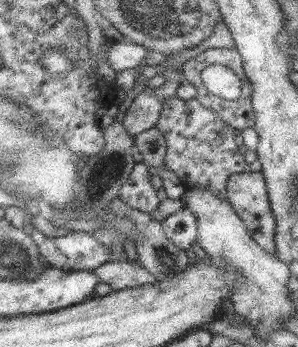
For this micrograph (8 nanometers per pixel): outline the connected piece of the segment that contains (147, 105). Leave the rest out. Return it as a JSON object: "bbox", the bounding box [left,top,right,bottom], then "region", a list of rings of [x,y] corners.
{"bbox":[121,91,162,137],"region":[[[151,91],[140,92],[127,108],[121,124],[132,137],[154,128],[161,105],[162,102]]]}

